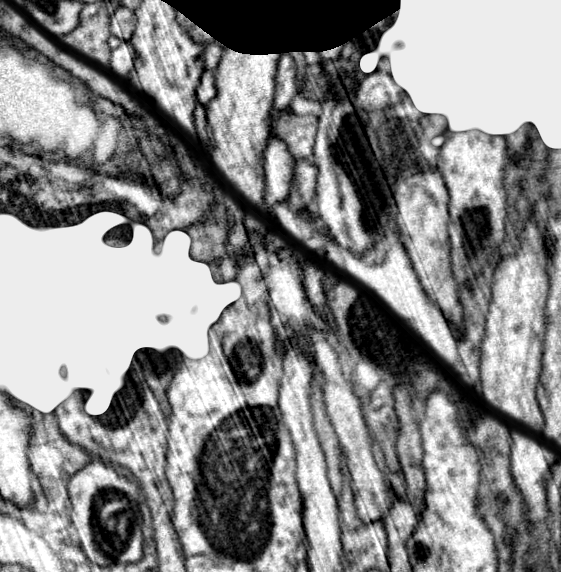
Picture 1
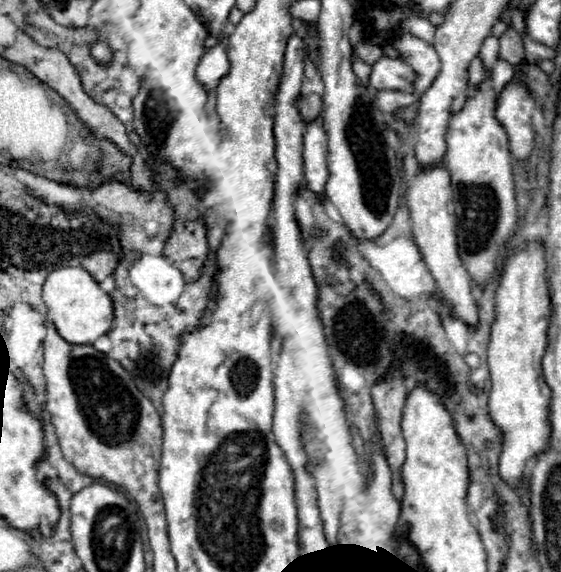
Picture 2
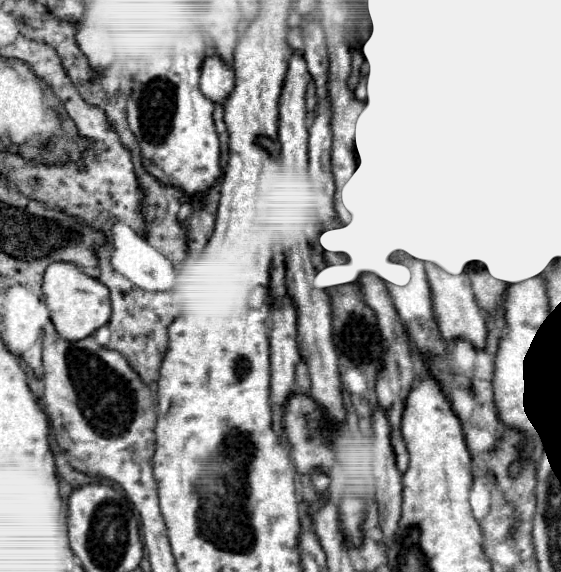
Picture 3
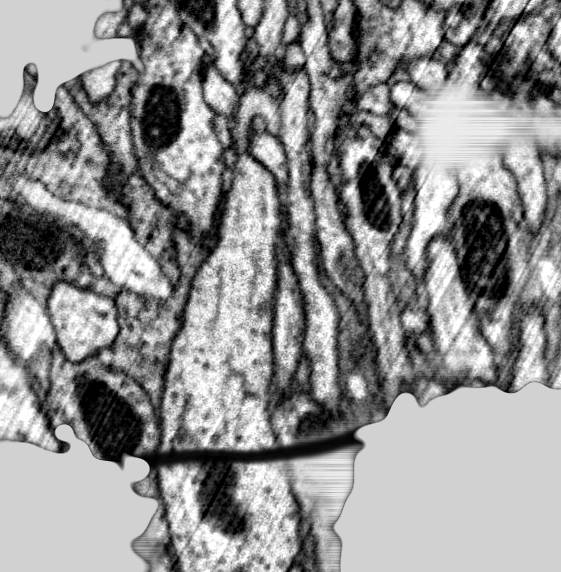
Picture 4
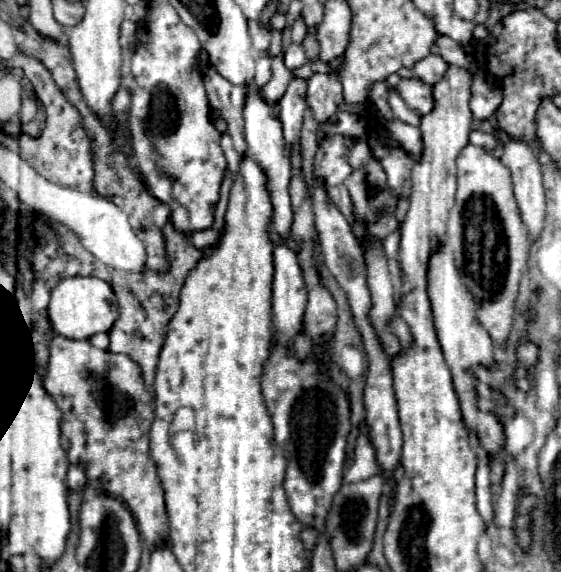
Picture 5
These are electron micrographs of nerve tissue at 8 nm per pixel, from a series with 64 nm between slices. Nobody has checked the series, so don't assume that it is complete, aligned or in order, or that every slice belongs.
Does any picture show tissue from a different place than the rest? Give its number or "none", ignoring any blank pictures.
none

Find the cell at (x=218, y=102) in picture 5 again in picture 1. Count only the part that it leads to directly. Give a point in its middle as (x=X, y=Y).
(x=207, y=90)

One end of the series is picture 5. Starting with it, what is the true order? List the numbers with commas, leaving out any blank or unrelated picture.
5, 4, 3, 2, 1

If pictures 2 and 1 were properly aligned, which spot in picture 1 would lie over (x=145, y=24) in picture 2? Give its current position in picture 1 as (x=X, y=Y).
(x=140, y=46)

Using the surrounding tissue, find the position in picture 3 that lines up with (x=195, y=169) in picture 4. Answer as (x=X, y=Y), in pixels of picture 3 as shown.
(x=194, y=162)

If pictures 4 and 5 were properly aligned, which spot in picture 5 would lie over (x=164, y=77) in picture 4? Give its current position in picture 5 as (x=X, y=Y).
(x=163, y=72)

